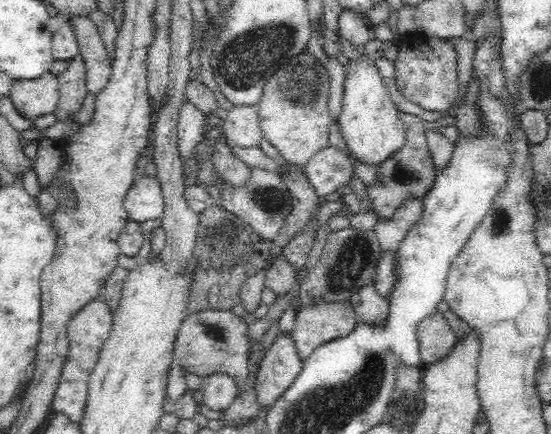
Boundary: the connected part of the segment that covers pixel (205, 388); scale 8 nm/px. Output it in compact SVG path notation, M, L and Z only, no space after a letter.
M224 371L203 376L200 390L204 404L216 412L225 411L237 398L234 379Z

